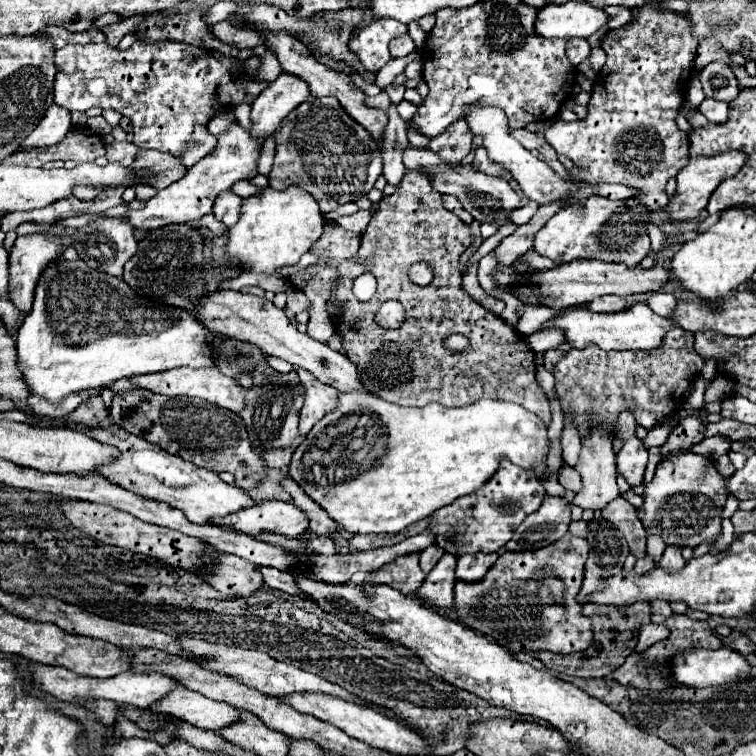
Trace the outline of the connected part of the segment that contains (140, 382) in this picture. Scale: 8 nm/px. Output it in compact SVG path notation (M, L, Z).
M180 367L180 369L170 369L170 371L164 371L164 373L150 373L150 375L136 375L136 377L130 377L130 381L136 385L136 387L142 387L142 389L148 389L152 393L162 393L162 395L168 395L168 397L198 397L198 399L204 399L212 405L218 405L218 407L224 407L224 409L230 409L234 413L240 413L244 409L244 397L248 393L248 389L242 389L232 377L226 377L222 375L216 367L200 367L200 369L192 369L192 367Z

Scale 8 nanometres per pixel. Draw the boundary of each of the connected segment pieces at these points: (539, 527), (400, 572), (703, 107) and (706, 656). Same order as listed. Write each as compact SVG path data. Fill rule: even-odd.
M546 495L540 509L528 515L522 525L514 531L514 537L506 543L508 551L526 551L548 547L568 533L570 525L570 503L564 497Z
M420 553L416 555L404 555L404 559L394 559L392 563L386 563L378 571L372 571L366 577L366 583L384 583L394 589L398 589L402 595L410 597L416 593L424 581L424 573L418 567Z
M704 99L698 105L698 111L712 123L724 123L728 119L728 105L716 99Z
M722 647L716 651L708 651L708 649L678 651L672 659L672 681L688 687L712 687L712 685L734 683L740 679L740 673L750 673L750 665L740 653L732 651L730 647Z

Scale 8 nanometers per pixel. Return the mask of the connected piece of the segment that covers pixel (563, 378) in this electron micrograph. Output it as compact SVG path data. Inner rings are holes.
M676 327L676 331L664 335L664 343L656 347L656 351L602 351L596 345L580 351L560 345L544 353L544 367L556 377L556 399L564 415L574 415L578 433L584 435L584 415L592 415L596 423L604 423L614 437L616 415L620 415L620 411L632 411L636 423L648 431L678 411L686 403L686 391L694 377L700 375L704 361L694 351L692 333Z

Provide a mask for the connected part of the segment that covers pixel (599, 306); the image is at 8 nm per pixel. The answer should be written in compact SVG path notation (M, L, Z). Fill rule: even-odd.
M606 295L606 297L590 301L588 307L590 307L590 311L596 311L596 313L616 313L616 311L624 311L628 305L622 297Z

